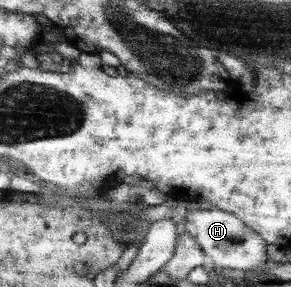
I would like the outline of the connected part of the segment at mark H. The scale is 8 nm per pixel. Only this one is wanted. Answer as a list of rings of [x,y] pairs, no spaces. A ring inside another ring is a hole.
[[[214,207],[210,210],[190,212],[185,220],[185,232],[193,236],[206,256],[210,257],[219,269],[246,271],[263,267],[270,260],[267,257],[268,243],[256,231],[248,228],[237,215]]]

